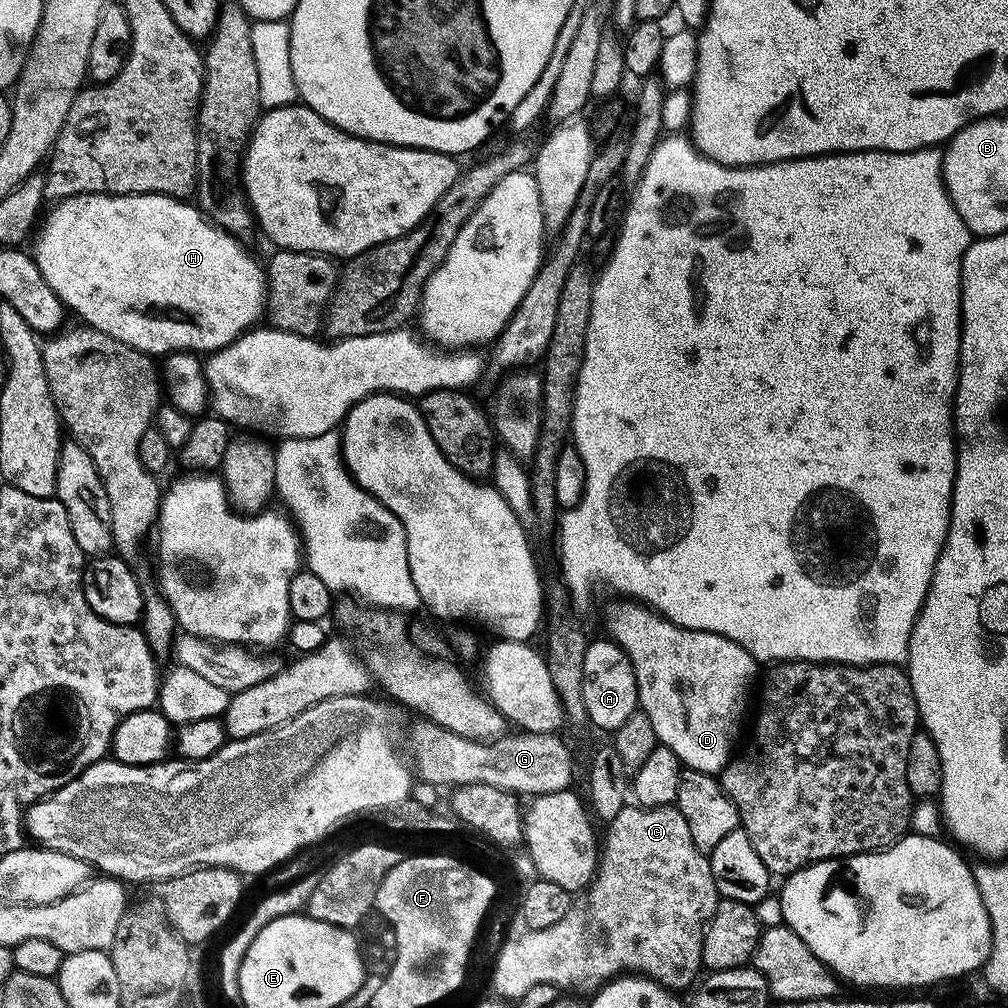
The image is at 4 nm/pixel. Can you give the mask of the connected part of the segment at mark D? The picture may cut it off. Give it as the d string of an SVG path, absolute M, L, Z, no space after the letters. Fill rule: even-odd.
M631 599L619 601L604 616L607 635L630 658L640 699L639 711L650 718L657 741L674 750L684 768L719 774L734 755L732 743L740 732L744 720L744 707L748 704L748 691L756 676L758 662L738 642L713 632L690 630L665 620L659 612Z

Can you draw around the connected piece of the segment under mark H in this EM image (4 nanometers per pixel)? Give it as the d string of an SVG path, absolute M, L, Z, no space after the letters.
M95 192L89 196L71 196L65 200L55 201L47 209L38 231L35 233L36 252L34 259L42 278L54 290L65 309L77 312L83 323L90 328L97 328L102 334L122 342L139 352L147 352L153 358L164 358L171 352L191 352L197 354L213 354L220 349L232 344L241 335L247 332L257 323L259 316L266 312L268 298L268 282L265 269L243 248L241 241L231 232L225 232L223 228L212 223L195 203L185 202L175 196L159 196L158 194L146 194L145 196L109 196L102 192Z

